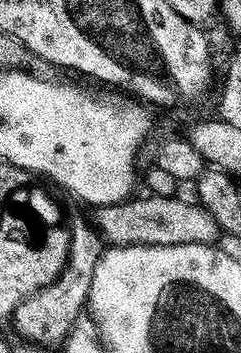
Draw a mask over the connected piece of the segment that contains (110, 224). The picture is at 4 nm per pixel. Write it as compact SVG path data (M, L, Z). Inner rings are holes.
M145 193L142 199L137 198L130 197L124 203L113 203L110 207L96 208L95 228L106 244L114 247L126 247L127 245L165 245L174 247L184 243L213 245L218 242L217 238L222 238L221 226L217 224L215 217L211 217L211 213L207 213L207 209L196 201L184 203L183 200L177 199L178 197L152 193Z

